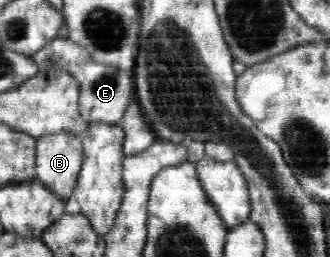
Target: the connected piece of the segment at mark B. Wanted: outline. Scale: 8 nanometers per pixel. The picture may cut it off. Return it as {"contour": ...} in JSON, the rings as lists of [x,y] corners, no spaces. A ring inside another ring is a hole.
{"contour":[[[54,134],[37,139],[37,174],[39,181],[50,193],[62,202],[70,202],[77,188],[83,166],[85,152],[78,137],[74,134]]]}

